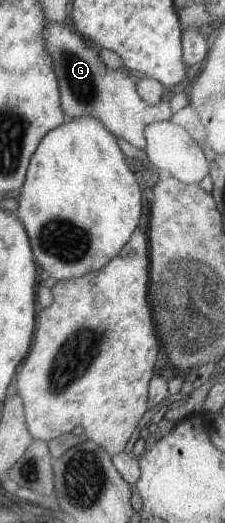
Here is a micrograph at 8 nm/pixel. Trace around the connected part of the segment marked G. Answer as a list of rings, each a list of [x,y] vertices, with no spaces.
[[[69,20],[65,23],[47,21],[43,31],[45,48],[53,58],[58,78],[60,103],[68,120],[83,115],[101,119],[105,128],[116,137],[123,138],[139,149],[146,145],[144,128],[155,121],[170,120],[173,115],[169,102],[161,101],[155,106],[147,104],[138,93],[134,79],[120,69],[108,69],[99,59],[99,51],[74,30]]]

